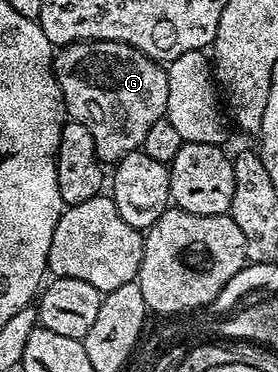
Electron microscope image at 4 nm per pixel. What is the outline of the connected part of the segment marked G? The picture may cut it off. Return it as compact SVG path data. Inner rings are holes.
M83 39L80 43L70 43L61 48L54 57L54 76L60 85L66 114L73 122L85 125L96 141L96 153L103 164L114 165L128 153L139 150L148 134L148 129L167 114L168 77L167 68L152 57L140 53L127 43L104 41L103 39Z

